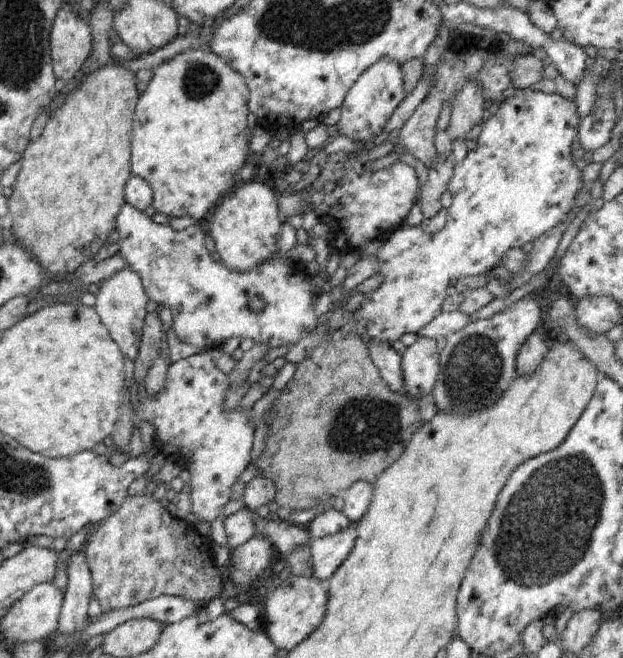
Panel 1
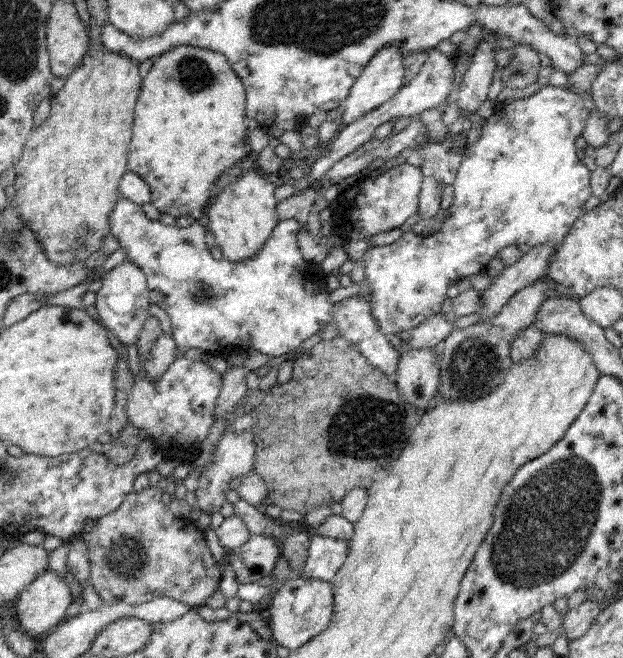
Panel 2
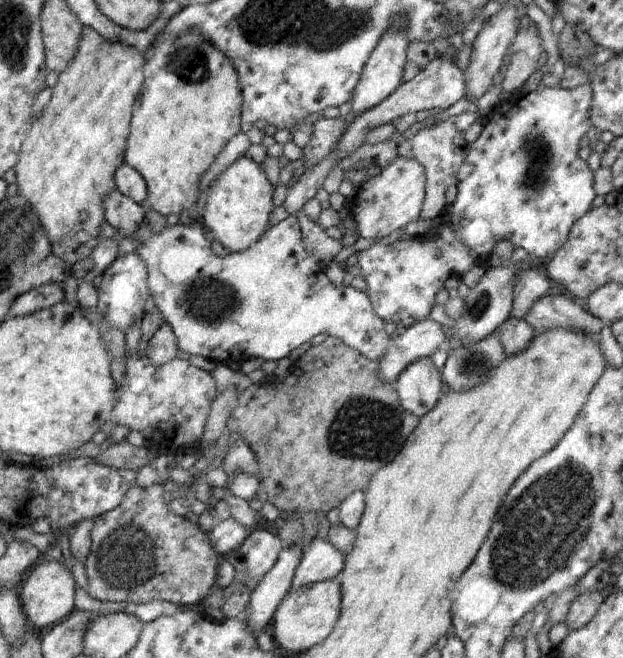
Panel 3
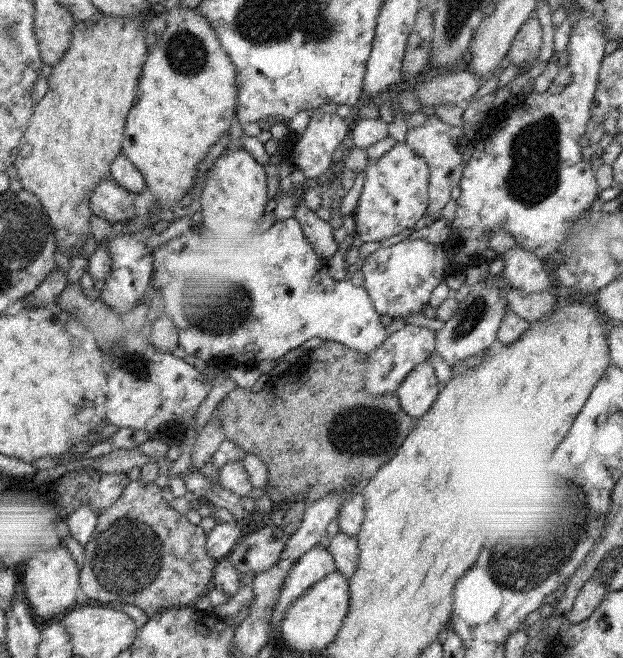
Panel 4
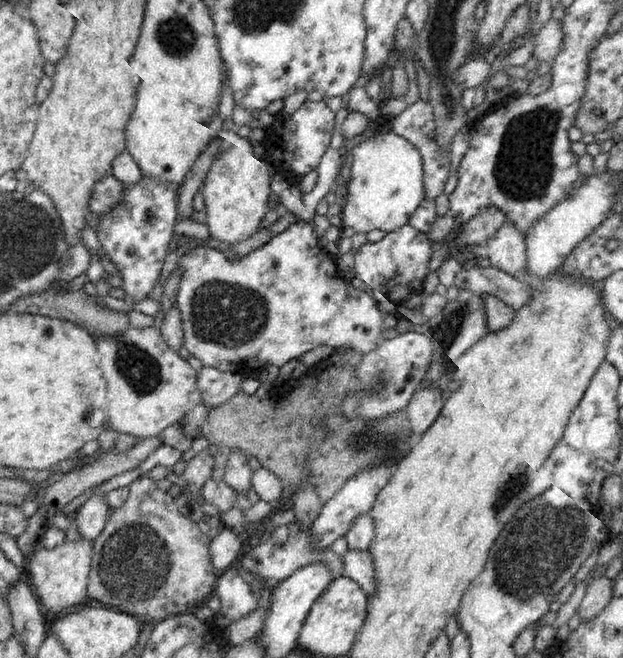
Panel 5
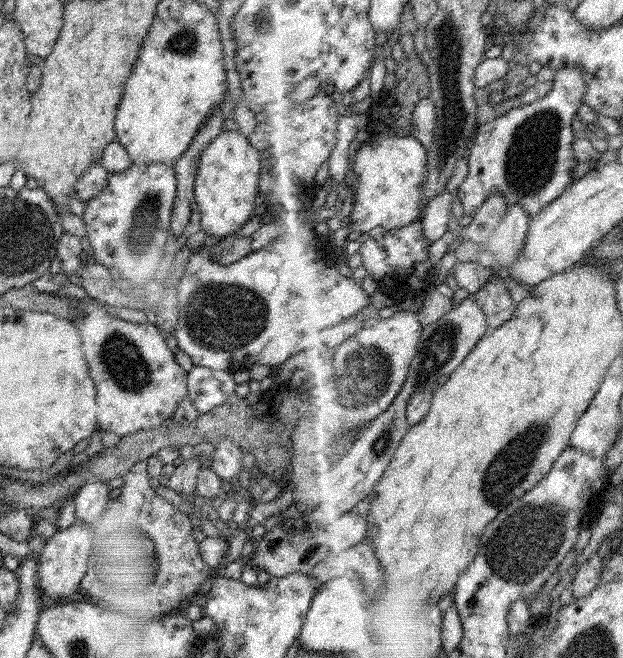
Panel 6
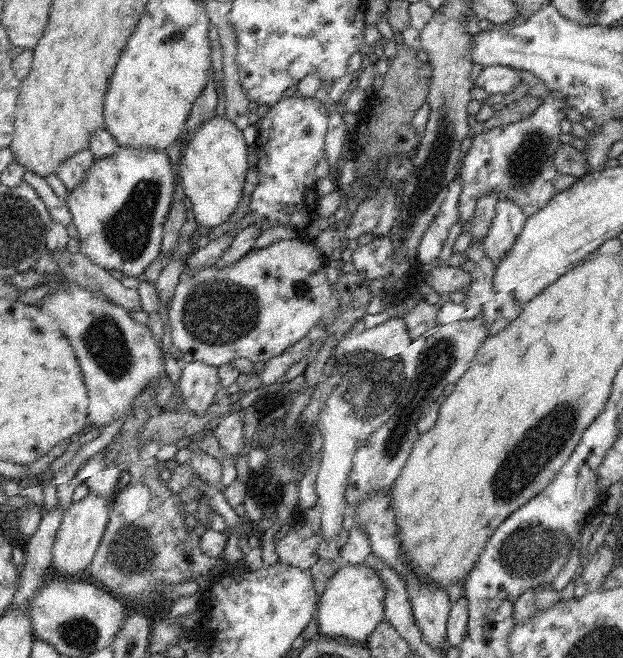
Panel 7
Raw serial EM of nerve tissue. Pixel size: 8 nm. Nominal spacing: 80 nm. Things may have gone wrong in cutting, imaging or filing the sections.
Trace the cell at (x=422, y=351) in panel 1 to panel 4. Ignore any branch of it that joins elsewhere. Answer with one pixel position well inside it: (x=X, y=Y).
(x=417, y=395)

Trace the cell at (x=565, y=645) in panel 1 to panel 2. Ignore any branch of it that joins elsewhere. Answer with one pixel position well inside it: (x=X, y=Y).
(x=578, y=622)

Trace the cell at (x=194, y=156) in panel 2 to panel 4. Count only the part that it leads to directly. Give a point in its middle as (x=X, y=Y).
(x=186, y=101)

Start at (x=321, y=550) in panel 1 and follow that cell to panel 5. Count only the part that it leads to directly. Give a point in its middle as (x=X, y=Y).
(x=291, y=601)

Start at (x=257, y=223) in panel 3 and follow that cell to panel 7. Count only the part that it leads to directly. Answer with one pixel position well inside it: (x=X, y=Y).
(x=214, y=162)

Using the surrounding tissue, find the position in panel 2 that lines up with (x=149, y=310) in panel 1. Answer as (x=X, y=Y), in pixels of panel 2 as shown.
(x=149, y=310)

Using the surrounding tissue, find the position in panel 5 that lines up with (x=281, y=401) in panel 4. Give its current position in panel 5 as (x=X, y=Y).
(x=288, y=408)

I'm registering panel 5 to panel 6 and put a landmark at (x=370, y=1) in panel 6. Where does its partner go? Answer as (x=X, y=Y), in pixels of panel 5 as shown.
(x=364, y=1)

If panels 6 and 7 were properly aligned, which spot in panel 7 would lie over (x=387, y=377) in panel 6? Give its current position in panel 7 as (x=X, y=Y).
(x=395, y=381)

